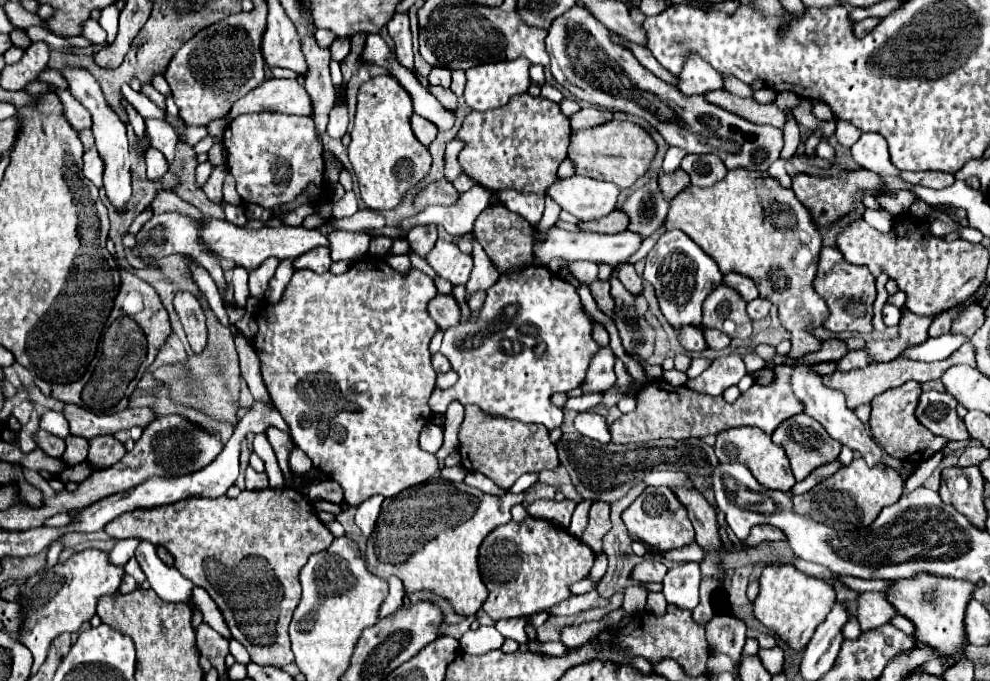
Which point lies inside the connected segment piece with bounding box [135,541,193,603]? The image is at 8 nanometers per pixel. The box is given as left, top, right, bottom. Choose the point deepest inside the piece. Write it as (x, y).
(167, 582)

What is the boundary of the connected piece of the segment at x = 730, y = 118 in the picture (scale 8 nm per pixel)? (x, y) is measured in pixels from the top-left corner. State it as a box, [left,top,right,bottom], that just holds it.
[545,5,783,171]

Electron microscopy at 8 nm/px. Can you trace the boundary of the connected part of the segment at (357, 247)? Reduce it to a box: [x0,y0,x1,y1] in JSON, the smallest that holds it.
[327,231,371,261]

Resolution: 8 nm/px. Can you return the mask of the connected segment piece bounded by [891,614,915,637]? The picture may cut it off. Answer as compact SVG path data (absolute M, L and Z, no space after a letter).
M897 614L895 617L893 617L891 623L898 629L901 629L907 635L911 635L911 637L915 637L914 625L906 617L903 617L902 615Z

